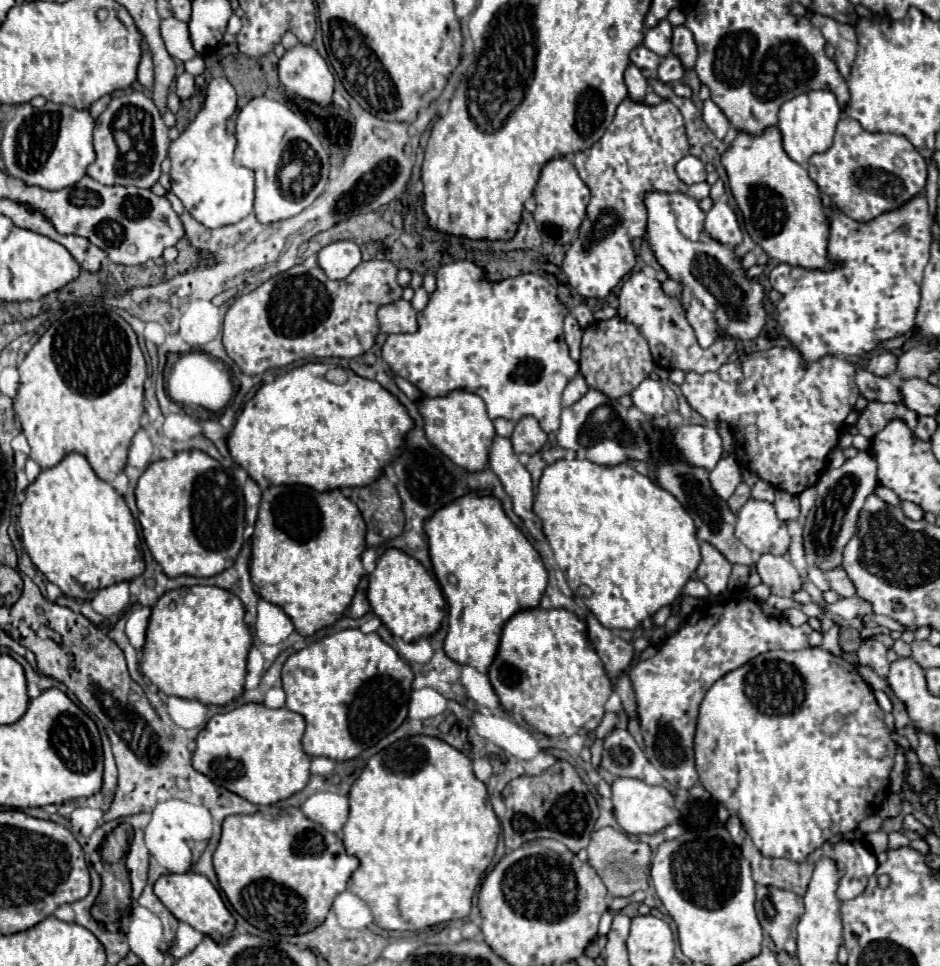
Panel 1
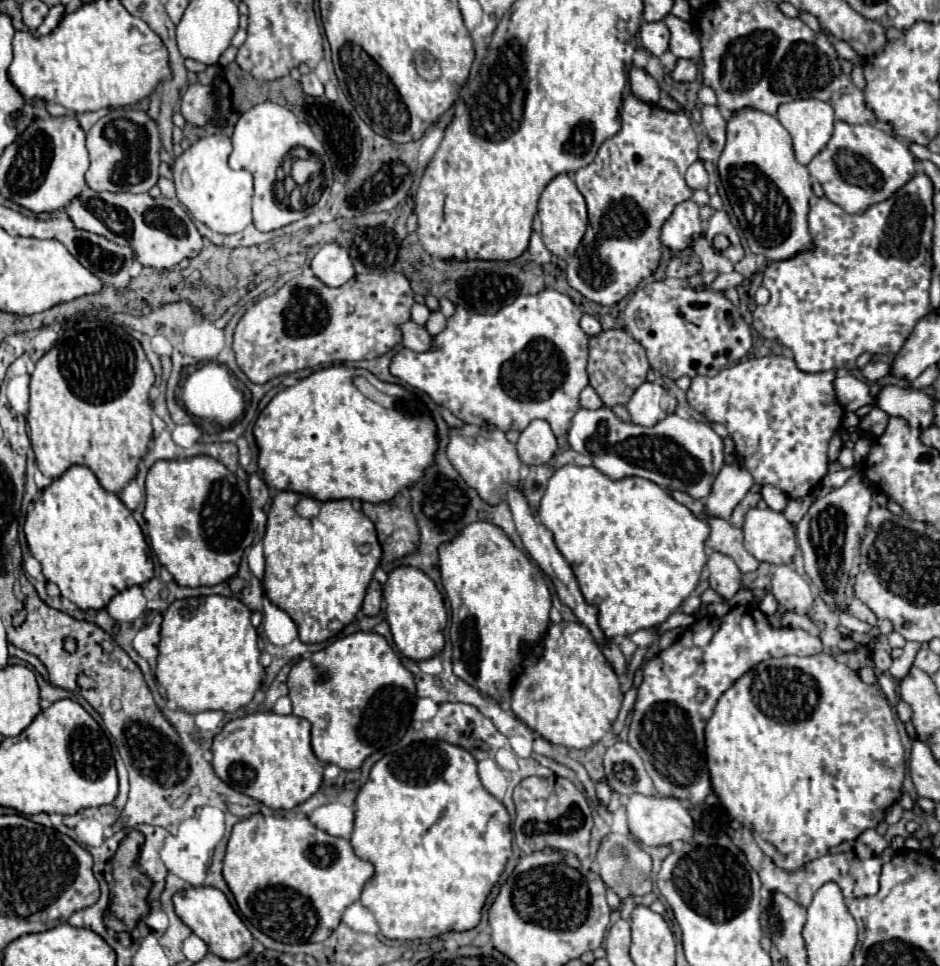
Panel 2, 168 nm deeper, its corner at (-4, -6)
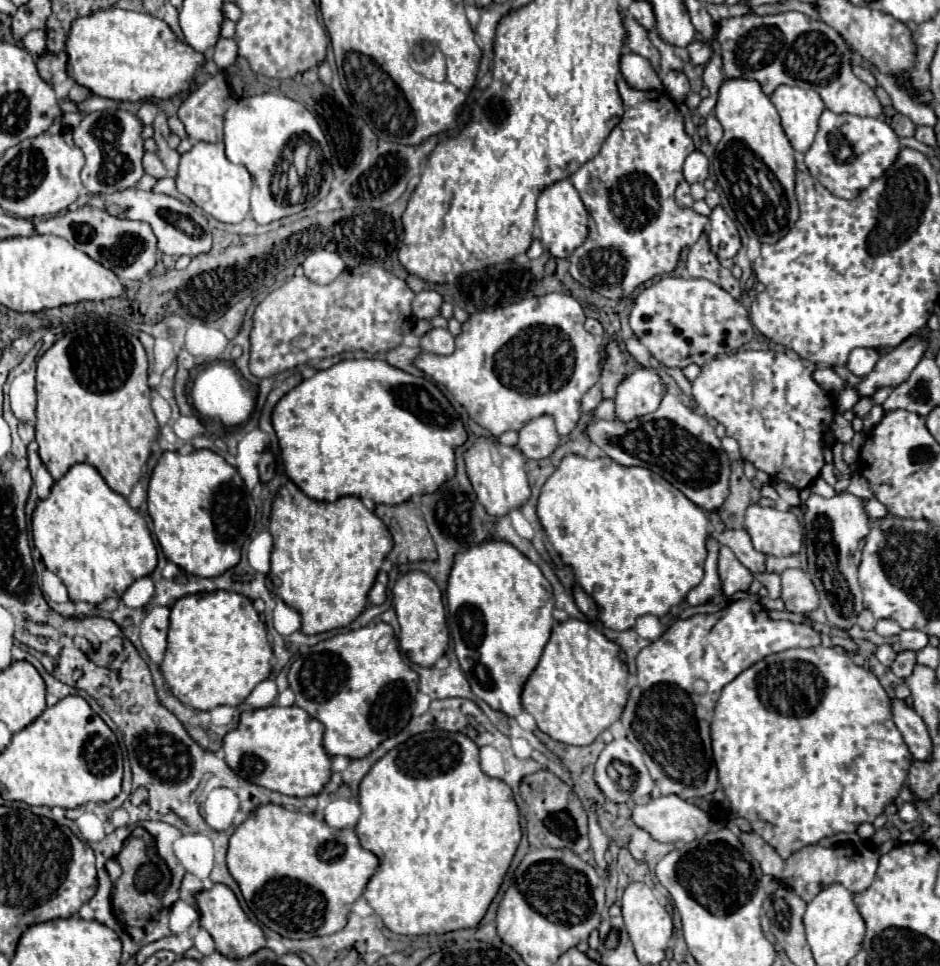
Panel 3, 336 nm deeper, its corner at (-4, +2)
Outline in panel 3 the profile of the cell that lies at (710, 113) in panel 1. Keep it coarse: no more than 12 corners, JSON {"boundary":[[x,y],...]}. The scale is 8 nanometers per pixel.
{"boundary":[[714,116],[706,118],[706,140],[716,146],[722,138],[722,126]]}

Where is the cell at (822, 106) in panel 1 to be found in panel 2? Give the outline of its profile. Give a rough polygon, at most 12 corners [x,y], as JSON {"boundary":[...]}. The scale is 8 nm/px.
{"boundary":[[816,98],[782,104],[796,160],[826,148],[834,108]]}

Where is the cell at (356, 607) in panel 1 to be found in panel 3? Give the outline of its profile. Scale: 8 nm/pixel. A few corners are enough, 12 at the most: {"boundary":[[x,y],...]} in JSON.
{"boundary":[[380,572],[368,594],[370,604],[386,600],[388,574]]}

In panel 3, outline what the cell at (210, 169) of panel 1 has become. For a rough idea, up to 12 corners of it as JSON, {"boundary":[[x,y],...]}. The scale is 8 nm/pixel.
{"boundary":[[224,144],[182,154],[178,190],[220,222],[242,222],[252,178]]}

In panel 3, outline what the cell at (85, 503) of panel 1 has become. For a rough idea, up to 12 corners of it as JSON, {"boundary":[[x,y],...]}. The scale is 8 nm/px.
{"boundary":[[90,464],[32,514],[72,602],[122,598],[158,562],[146,520]]}

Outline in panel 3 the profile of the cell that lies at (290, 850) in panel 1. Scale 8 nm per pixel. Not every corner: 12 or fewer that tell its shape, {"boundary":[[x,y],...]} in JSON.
{"boundary":[[258,806],[226,862],[284,938],[348,922],[378,868],[354,830]]}

